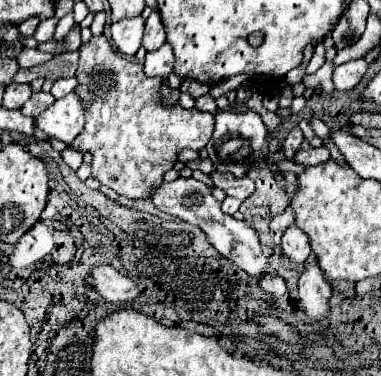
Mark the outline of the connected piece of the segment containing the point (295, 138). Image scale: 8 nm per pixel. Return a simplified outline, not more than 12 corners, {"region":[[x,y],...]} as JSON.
{"region":[[299,125],[285,137],[285,157],[291,159],[295,155],[301,141]]}

